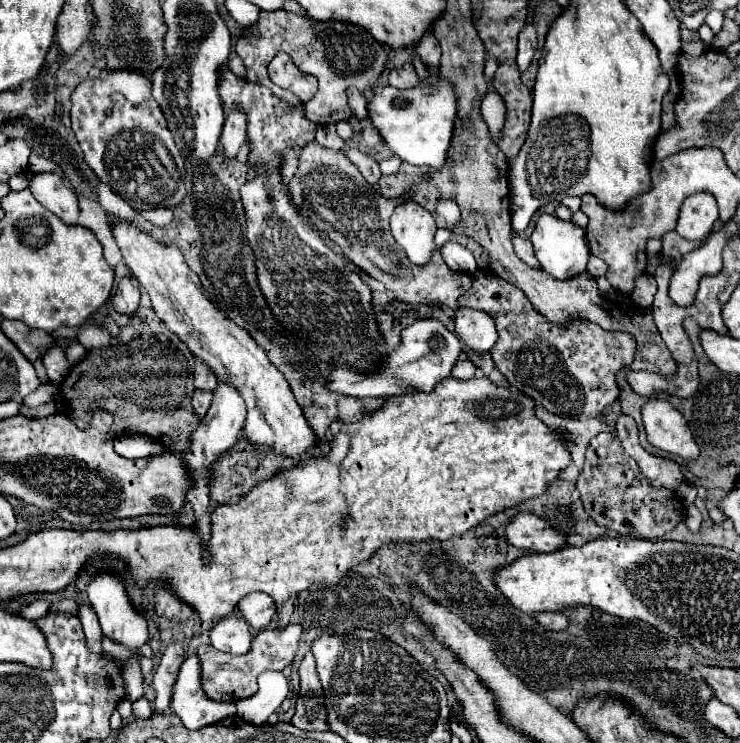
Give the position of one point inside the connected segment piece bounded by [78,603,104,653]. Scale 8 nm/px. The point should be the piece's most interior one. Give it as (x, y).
(94, 634)

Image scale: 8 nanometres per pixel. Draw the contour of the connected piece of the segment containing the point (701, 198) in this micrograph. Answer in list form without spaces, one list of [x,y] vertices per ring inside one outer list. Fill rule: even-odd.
[[[696,193],[688,197],[688,201],[684,201],[676,231],[688,241],[704,241],[712,233],[716,221],[718,221],[716,201],[712,201],[708,193]]]

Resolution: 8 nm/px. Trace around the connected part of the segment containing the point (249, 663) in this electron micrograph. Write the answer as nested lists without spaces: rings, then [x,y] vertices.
[[[288,625],[284,629],[263,630],[253,638],[250,653],[242,657],[234,657],[230,653],[222,653],[218,649],[212,649],[212,645],[200,645],[198,647],[198,659],[202,663],[202,687],[206,695],[214,701],[240,701],[246,697],[252,697],[258,689],[256,679],[262,671],[282,671],[286,669],[296,651],[298,651],[298,639],[300,639],[300,625]]]

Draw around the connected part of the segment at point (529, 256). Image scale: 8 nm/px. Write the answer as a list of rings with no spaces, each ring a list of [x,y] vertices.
[[[512,231],[512,245],[514,245],[516,255],[518,255],[526,265],[532,265],[532,267],[540,269],[540,263],[536,261],[536,257],[534,257],[534,253],[532,253],[532,243],[530,243],[530,239],[524,239],[524,237],[520,237],[516,231]]]

